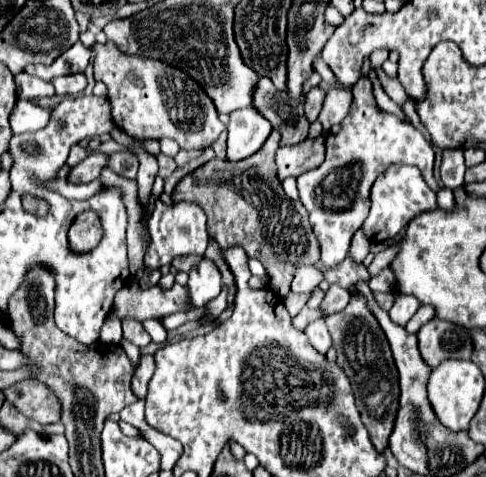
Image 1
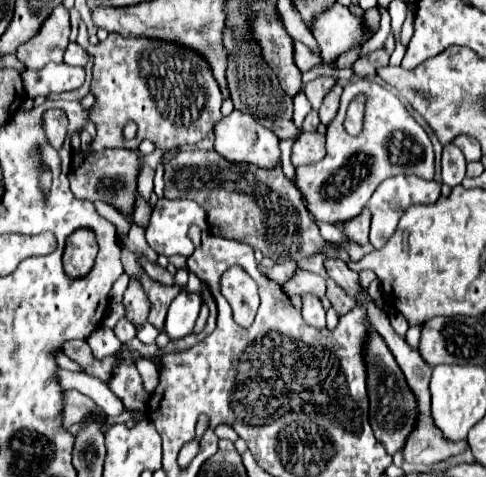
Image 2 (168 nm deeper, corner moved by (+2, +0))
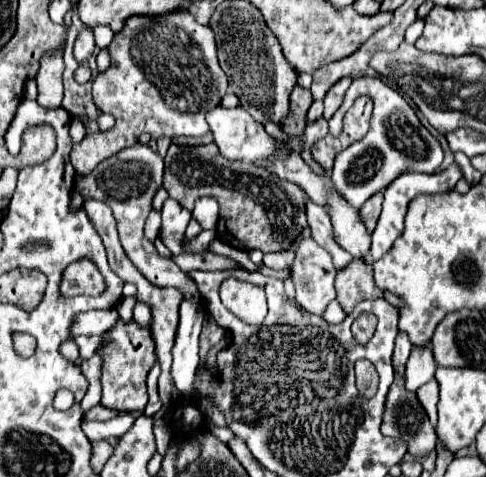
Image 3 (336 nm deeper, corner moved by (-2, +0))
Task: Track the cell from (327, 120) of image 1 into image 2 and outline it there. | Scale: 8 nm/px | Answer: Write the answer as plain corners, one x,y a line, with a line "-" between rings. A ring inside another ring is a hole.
334,84
332,90
326,94
326,98
324,98
322,106
320,106
320,122
322,122
324,126
328,126
328,124
334,120
336,112
338,112
340,94
342,94
342,86
340,86
340,84

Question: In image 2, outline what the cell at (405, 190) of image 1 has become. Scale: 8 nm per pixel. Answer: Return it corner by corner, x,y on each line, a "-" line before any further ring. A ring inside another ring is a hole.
398,174
392,178
386,178
376,192
372,194
368,208
372,212
372,226
370,226
370,244
374,248
382,248
388,238
394,234
400,216
404,214
406,208
414,206
414,204
434,204
440,198
440,184
438,182
428,182
424,178
416,178
416,176
406,176
406,174

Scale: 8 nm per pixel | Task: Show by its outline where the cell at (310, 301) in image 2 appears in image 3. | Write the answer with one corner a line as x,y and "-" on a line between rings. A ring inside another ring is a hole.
300,236
296,240
296,244
294,244
294,252
296,252
296,258
294,258
292,266
290,266
290,278
292,278
294,286
296,286
296,302
304,310
322,316
324,310
326,310
326,306
336,298
336,290
334,290
336,268
332,264
332,258
310,236

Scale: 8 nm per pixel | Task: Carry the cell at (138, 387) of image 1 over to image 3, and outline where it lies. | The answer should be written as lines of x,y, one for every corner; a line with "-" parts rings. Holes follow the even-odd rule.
118,318
116,326
102,336
102,342
100,342
96,352
102,358
102,374
100,374
102,400
100,400
100,404
104,408
112,408
118,412
140,412
140,410
144,410
144,406
148,402
146,376
156,362
150,326
142,328
134,320
124,322
122,318

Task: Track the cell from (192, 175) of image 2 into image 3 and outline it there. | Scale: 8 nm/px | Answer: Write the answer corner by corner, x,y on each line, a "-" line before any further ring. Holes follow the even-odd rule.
170,144
164,158
164,188
170,198
192,212
194,200
200,196
214,196
220,204
218,238
238,250
278,252
288,250
292,240
302,234
306,224
304,202
306,192
290,182
258,182
250,178
250,164
226,160
216,144
178,146

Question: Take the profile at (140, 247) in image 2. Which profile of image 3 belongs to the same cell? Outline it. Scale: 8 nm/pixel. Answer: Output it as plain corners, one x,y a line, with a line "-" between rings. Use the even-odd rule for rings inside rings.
152,210
148,220
146,220
146,226
144,226
144,234
148,236
148,240
156,240
158,238
158,230
160,230
160,212

